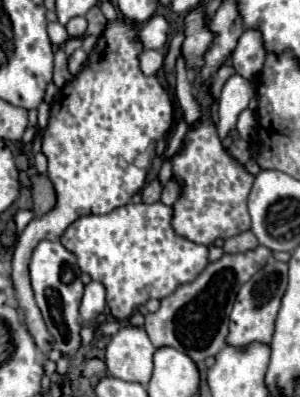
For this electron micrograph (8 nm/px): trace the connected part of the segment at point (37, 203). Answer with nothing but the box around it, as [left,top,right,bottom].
[29,172,55,218]

